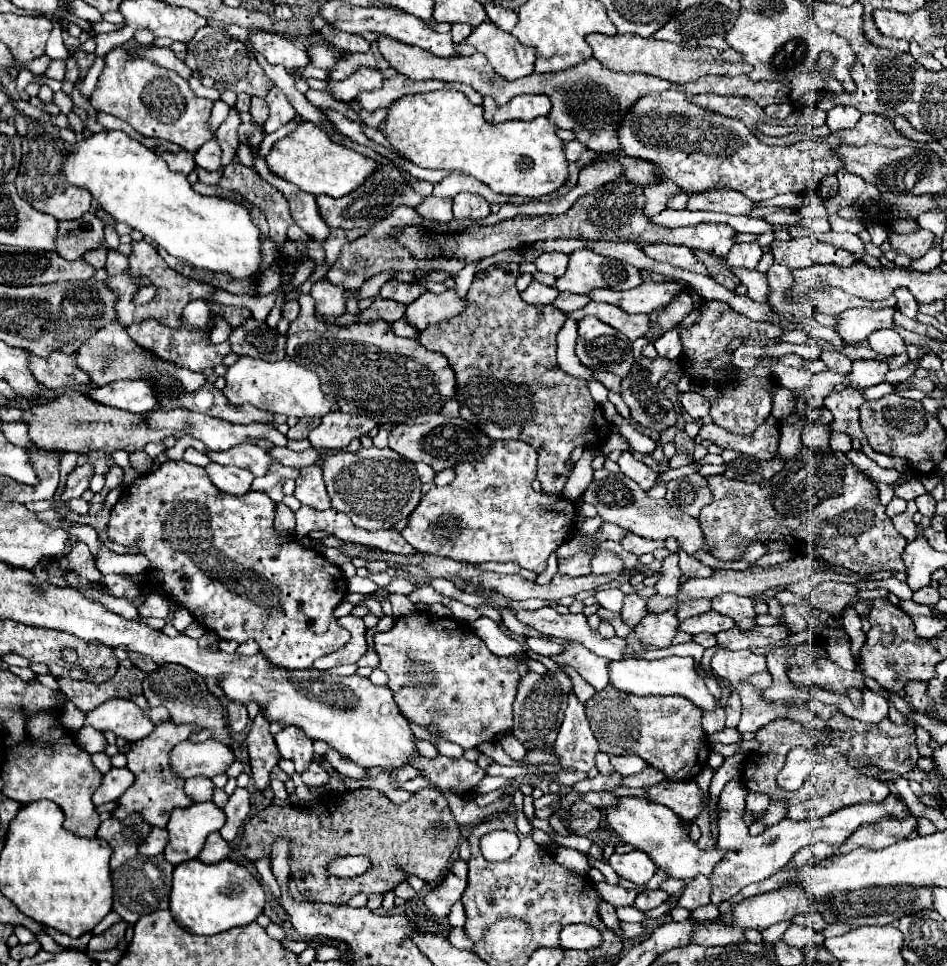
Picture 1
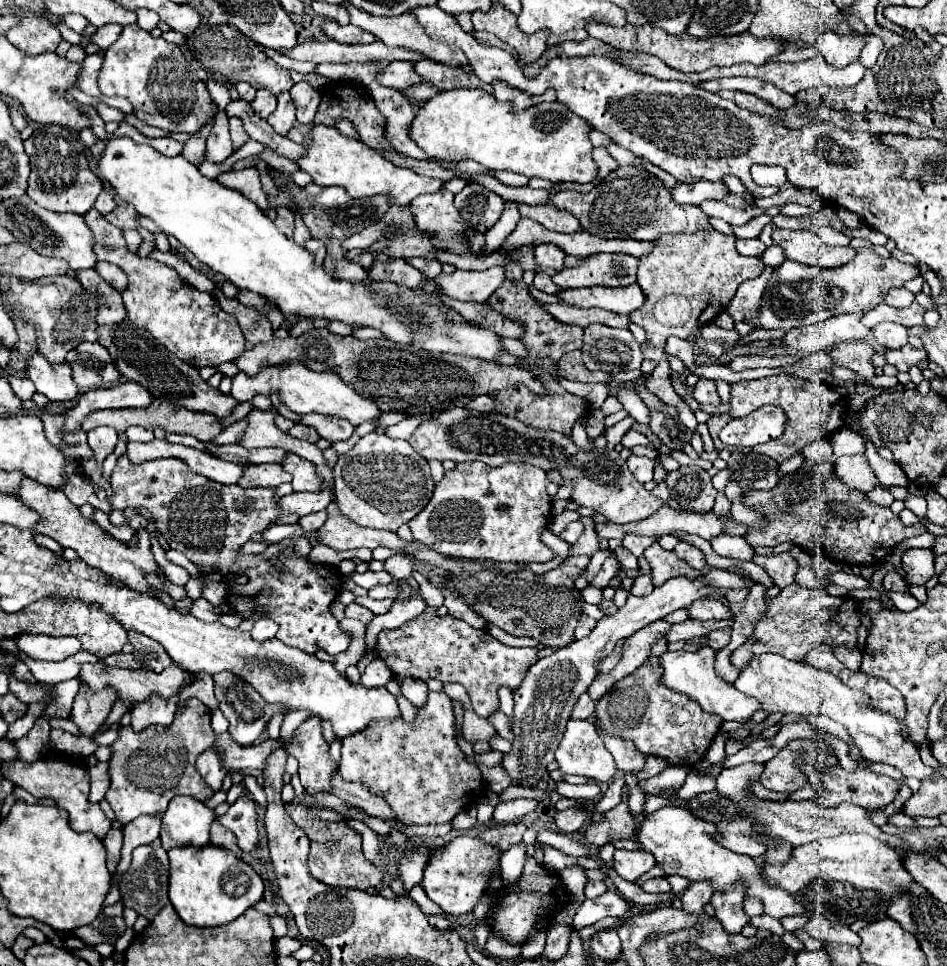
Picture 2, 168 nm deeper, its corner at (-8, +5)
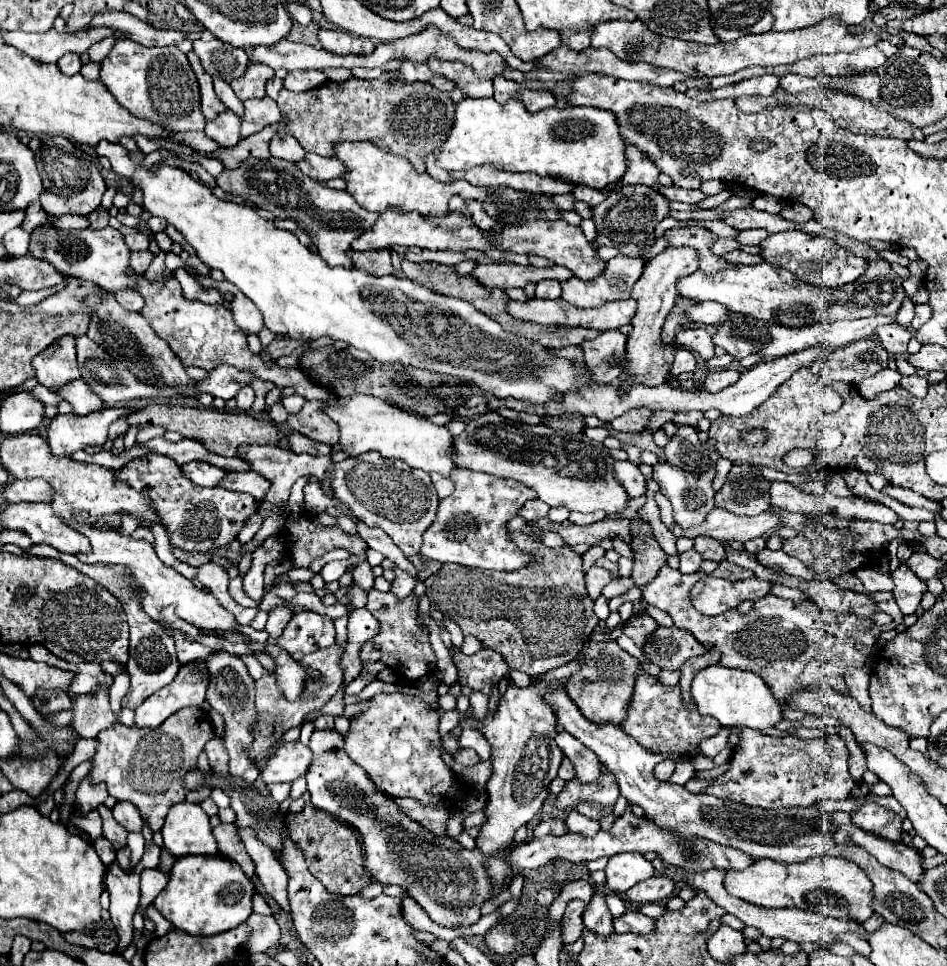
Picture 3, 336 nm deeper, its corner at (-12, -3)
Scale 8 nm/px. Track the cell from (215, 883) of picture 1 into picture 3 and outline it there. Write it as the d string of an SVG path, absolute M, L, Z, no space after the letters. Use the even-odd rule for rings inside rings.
M182 856L172 866L168 886L158 894L154 906L166 918L192 936L212 936L236 928L252 914L254 882L242 868L222 856Z

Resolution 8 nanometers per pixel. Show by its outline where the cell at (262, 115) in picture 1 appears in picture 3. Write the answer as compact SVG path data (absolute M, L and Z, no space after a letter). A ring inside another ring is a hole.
M260 98L260 100L250 100L244 102L246 106L246 114L242 118L242 138L248 138L254 132L260 132L262 128L278 122L282 118L278 104L274 100Z

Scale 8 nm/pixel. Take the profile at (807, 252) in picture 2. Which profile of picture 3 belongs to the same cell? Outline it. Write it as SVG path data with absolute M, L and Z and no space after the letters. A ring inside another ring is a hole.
M804 232L770 234L760 248L762 248L762 256L766 262L770 262L774 266L788 268L802 282L810 282L814 286L826 286L826 288L834 288L834 286L854 282L856 278L860 278L864 274L864 270L868 266L868 262L864 258L854 256L850 250L836 246L826 238L810 236Z

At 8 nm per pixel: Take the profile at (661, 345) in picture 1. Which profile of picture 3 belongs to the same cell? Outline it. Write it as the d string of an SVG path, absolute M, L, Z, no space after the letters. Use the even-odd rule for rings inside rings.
M678 348L674 354L674 362L672 362L672 374L674 378L682 372L694 372L696 370L696 358L690 350L686 348Z

